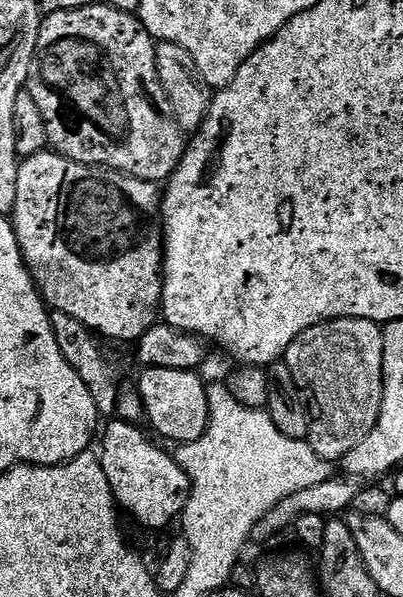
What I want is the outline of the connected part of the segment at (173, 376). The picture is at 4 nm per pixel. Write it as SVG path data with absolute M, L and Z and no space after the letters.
M148 367L143 369L144 375L138 380L136 391L144 403L144 413L147 421L152 421L152 426L164 438L169 438L172 444L183 444L198 440L200 431L208 425L208 391L205 383L196 379L197 375L190 370L166 369L152 370Z

